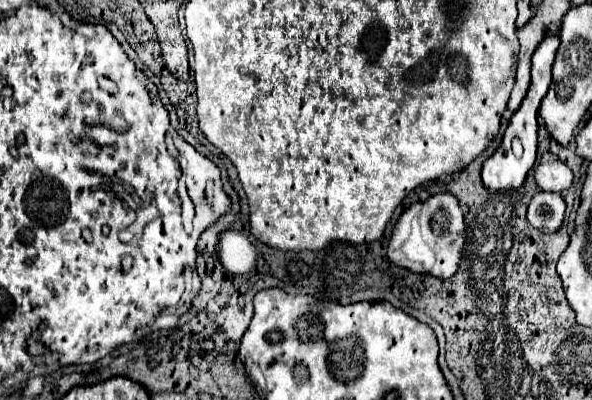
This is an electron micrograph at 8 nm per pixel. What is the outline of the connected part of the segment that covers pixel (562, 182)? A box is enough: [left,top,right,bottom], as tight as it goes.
[534,153,572,193]

